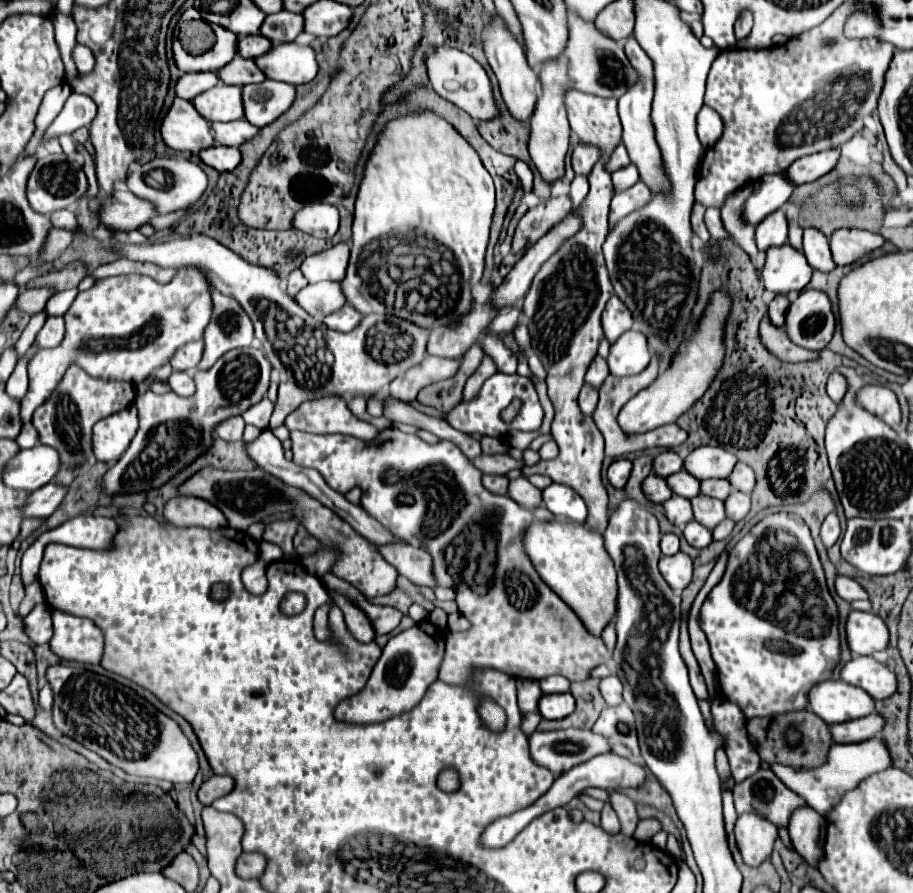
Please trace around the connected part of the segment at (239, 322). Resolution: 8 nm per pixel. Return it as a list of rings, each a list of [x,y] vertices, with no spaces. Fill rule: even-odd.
[[[213,290],[213,318],[205,330],[205,352],[197,366],[207,370],[233,348],[243,348],[253,342],[253,324],[243,308],[231,296]]]

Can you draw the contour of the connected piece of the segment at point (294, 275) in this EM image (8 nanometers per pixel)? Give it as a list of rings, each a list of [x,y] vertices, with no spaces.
[[[297,268],[297,270],[293,270],[291,274],[289,274],[289,278],[287,278],[287,294],[289,296],[295,296],[301,288],[305,288],[307,286],[307,280],[305,280],[305,276],[301,274],[301,270]]]

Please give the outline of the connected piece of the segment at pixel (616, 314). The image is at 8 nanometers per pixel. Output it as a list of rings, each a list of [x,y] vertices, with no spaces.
[[[613,294],[605,306],[605,312],[601,316],[601,326],[605,338],[613,344],[623,332],[627,332],[633,326],[631,312],[625,308],[625,304]]]

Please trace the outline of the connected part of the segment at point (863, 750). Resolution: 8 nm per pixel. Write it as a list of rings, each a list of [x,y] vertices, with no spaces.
[[[877,734],[871,740],[857,742],[857,744],[835,744],[835,746],[831,746],[827,762],[815,770],[793,770],[793,768],[783,766],[783,764],[771,764],[771,768],[779,776],[779,780],[787,788],[797,792],[801,798],[805,798],[805,802],[813,810],[817,810],[821,816],[825,816],[833,806],[837,806],[845,792],[855,790],[859,782],[867,780],[869,776],[873,776],[877,772],[887,770],[889,766],[893,766],[893,762],[891,762],[887,744],[885,744],[881,734]]]

